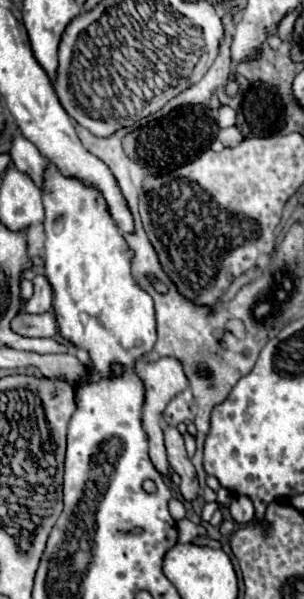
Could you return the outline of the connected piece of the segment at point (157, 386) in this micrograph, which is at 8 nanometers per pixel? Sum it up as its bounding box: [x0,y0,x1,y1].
[134,357,188,473]

